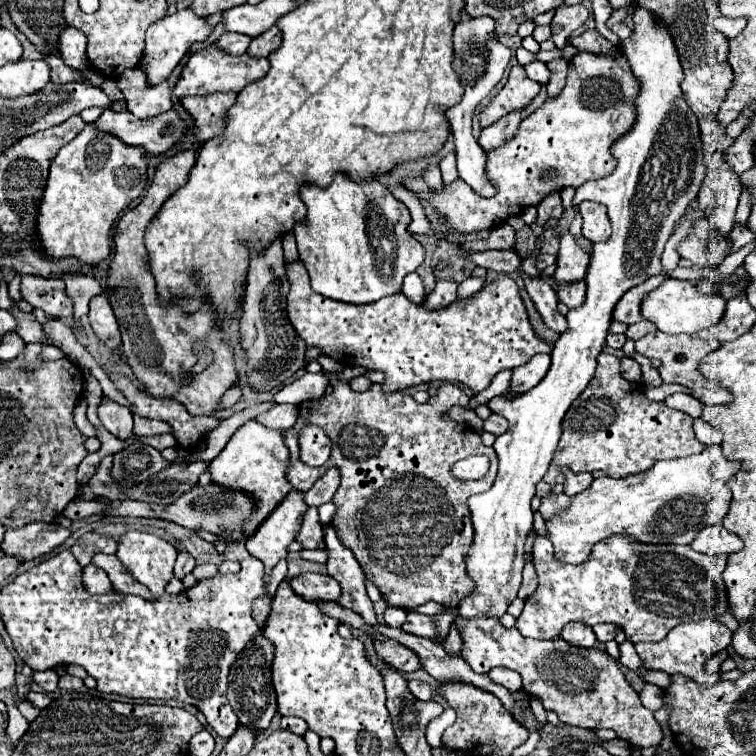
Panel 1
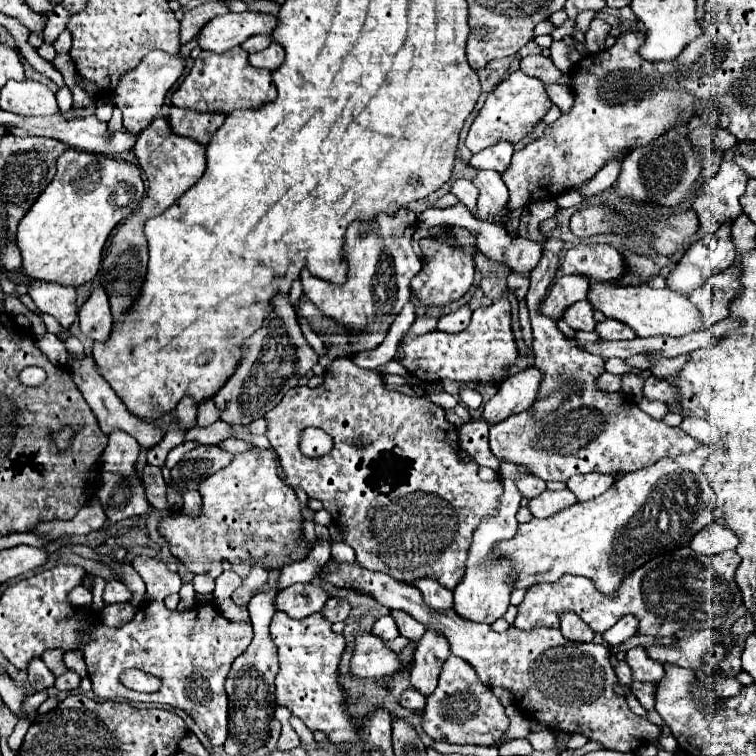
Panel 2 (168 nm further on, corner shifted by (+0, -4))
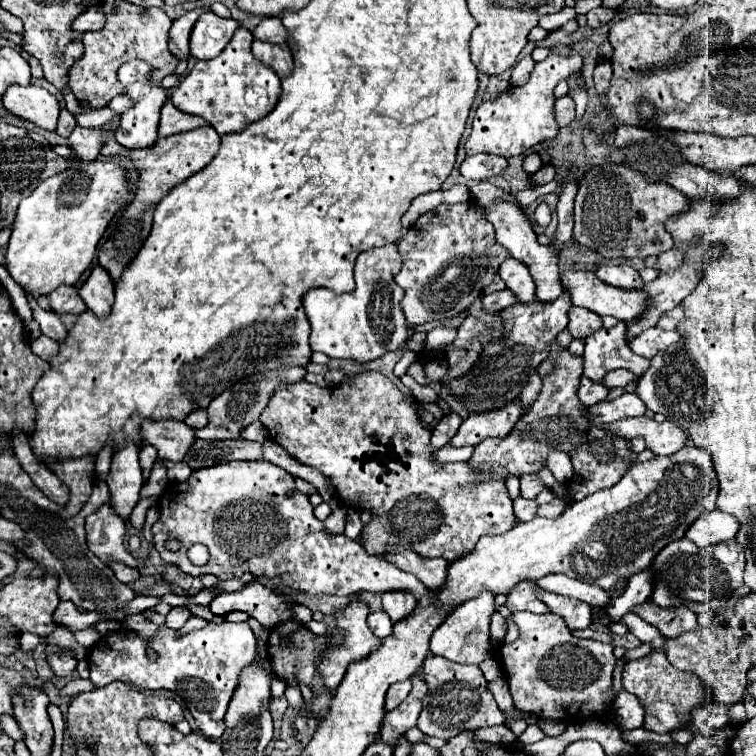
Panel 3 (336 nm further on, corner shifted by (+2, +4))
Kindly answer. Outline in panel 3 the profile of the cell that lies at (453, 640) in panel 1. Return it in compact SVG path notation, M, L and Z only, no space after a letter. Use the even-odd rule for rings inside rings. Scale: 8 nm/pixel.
M429 655L423 661L421 675L429 683L429 695L423 699L423 711L417 727L425 735L451 739L459 731L475 731L479 727L501 725L505 721L503 711L497 707L493 693L477 665L461 665L439 655Z

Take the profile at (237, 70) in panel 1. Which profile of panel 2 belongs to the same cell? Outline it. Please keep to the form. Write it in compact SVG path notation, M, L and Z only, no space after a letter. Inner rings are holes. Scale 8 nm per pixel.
M233 47L231 51L221 55L211 51L201 51L185 81L171 95L171 103L183 109L195 109L199 113L207 111L207 113L229 115L235 109L259 109L275 101L277 89L271 79L271 73L253 67L247 55L249 53L243 47Z

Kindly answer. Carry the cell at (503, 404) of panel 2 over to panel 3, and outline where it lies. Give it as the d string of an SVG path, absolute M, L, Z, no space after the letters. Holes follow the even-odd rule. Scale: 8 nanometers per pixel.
M519 399L509 401L509 405L493 409L489 413L473 413L461 423L457 435L449 443L453 447L463 447L463 445L477 445L487 437L505 437L505 433L513 429L521 413L523 405Z

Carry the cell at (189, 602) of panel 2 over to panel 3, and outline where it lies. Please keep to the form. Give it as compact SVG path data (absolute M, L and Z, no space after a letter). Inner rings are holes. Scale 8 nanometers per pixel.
M173 607L173 609L169 611L165 623L167 623L167 627L171 627L171 629L181 629L191 615L193 615L193 613L191 613L187 607Z

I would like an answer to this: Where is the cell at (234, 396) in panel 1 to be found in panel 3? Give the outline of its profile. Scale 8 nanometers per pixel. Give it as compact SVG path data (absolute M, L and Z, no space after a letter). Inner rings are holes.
M195 409L195 413L191 413L185 423L193 429L199 429L199 427L205 427L207 425L207 411L205 409Z

